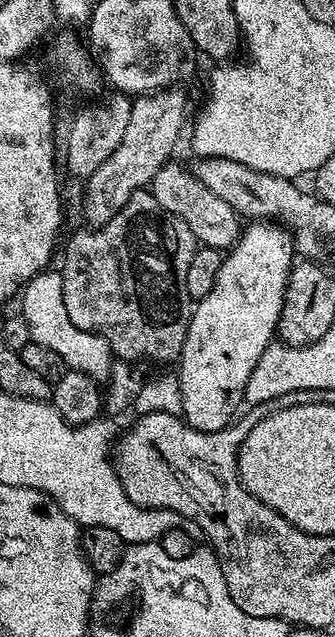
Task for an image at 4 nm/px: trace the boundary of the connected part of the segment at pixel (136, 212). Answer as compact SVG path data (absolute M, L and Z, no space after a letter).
M152 191L131 194L127 206L106 224L85 226L74 231L65 244L65 261L59 265L63 278L63 306L79 330L94 332L109 343L118 361L134 366L169 364L178 359L185 345L195 301L187 292L187 268L198 250L196 238L187 230L187 222L175 218L159 202Z

